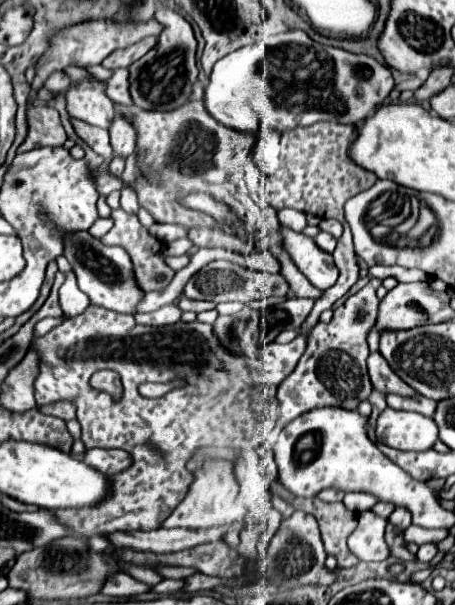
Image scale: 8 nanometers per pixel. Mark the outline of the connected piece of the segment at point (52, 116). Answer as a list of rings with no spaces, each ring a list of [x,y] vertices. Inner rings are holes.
[[[30,107],[28,109],[30,129],[26,141],[18,147],[18,153],[30,151],[34,147],[60,147],[66,141],[64,127],[60,123],[58,111],[52,107]]]

